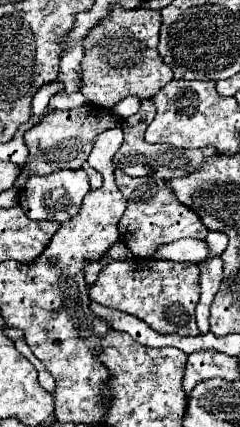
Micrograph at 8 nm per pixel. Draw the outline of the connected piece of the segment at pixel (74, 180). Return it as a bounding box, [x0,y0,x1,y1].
[22,169,90,223]

